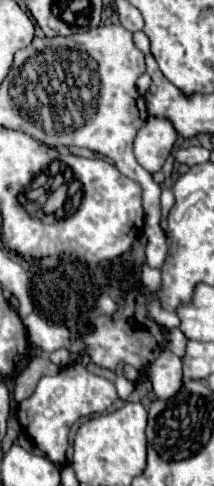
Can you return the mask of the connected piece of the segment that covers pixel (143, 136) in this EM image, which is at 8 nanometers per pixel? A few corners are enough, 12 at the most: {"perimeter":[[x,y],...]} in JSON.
{"perimeter":[[149,116],[134,140],[137,162],[151,174],[171,154],[177,130]]}

